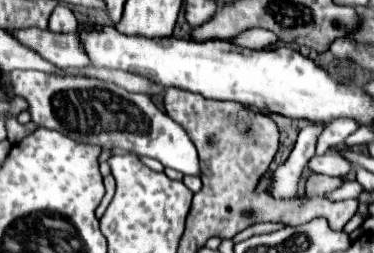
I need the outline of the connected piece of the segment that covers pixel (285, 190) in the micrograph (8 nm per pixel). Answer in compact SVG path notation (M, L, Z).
M312 124L300 130L294 150L290 152L288 160L280 164L272 178L270 178L270 196L274 200L296 200L298 198L298 184L302 178L302 172L306 170L308 162L314 156L314 142L318 134L322 132L322 126Z

